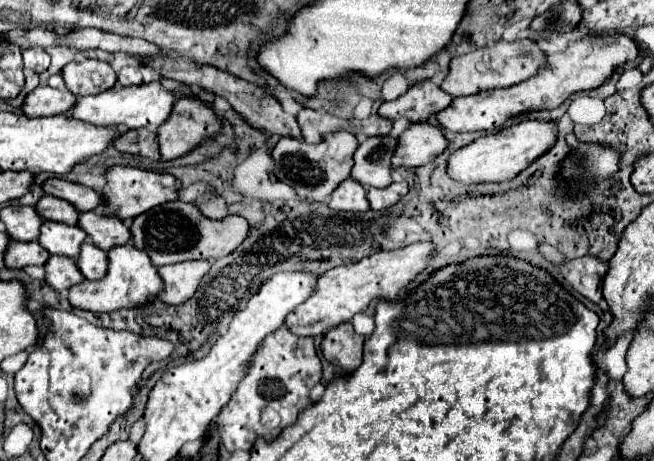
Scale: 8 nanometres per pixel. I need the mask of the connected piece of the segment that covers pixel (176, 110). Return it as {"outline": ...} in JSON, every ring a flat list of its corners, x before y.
{"outline":[[198,97,176,99,170,117,158,127,160,155,164,161,192,151,198,143,220,131,220,119]]}

